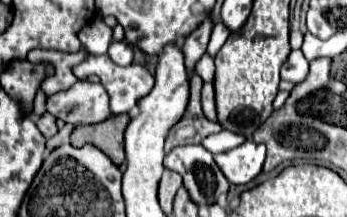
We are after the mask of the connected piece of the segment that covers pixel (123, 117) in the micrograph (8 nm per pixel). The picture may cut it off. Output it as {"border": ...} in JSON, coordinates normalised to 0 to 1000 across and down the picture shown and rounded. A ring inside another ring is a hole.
{"border":[[[334,525],[317,535],[311,553],[288,571],[259,571],[259,581],[219,581],[207,599],[202,654],[207,673],[242,673],[242,664],[271,664],[288,682],[311,728],[323,728],[329,756],[352,756],[357,737],[357,599],[375,562],[369,525]]]}

